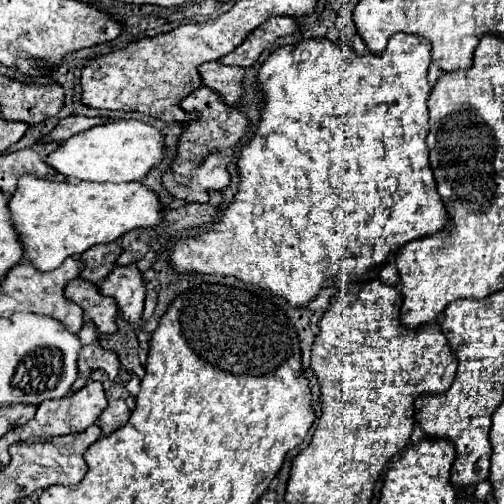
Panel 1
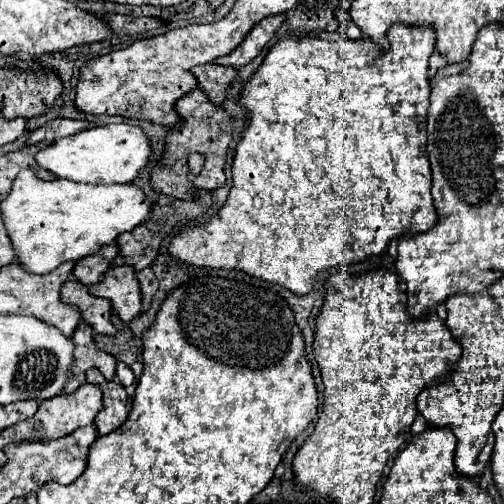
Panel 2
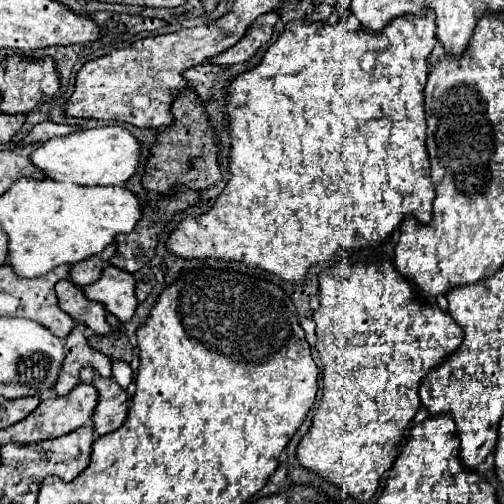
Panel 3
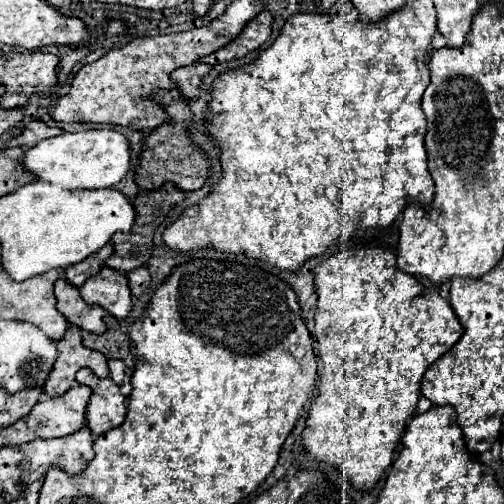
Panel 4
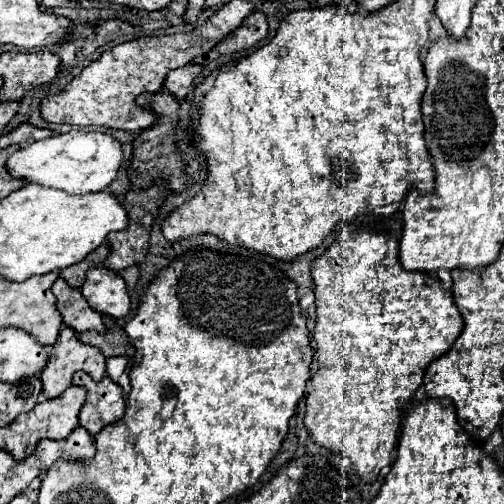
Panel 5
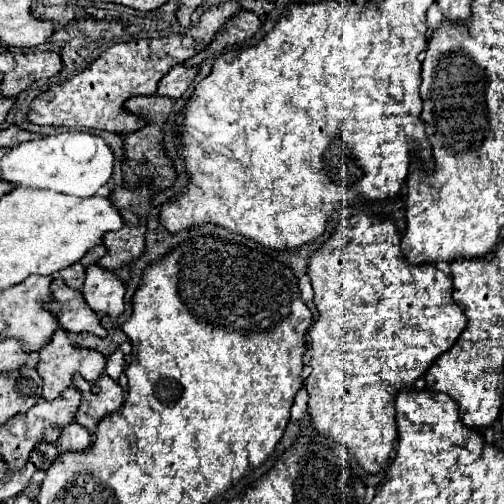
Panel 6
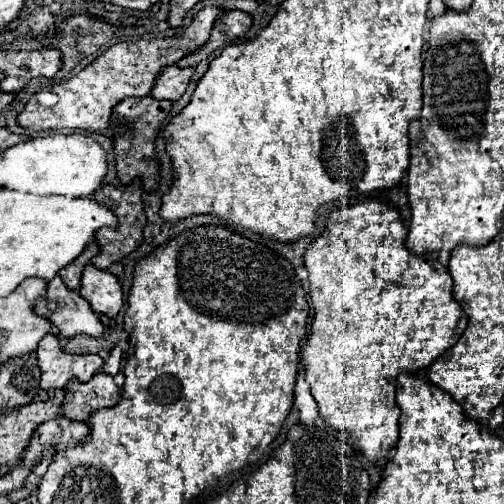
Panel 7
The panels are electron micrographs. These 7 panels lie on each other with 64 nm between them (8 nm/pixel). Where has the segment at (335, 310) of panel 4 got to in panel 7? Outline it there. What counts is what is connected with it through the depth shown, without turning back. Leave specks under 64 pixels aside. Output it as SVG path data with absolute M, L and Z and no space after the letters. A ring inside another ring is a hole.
M370 198L354 206L334 208L328 214L326 228L304 252L304 264L310 274L310 300L314 306L312 332L302 348L306 382L310 384L320 416L330 426L354 436L368 460L386 458L398 442L398 374L430 366L432 360L462 336L468 324L464 310L454 300L454 284L448 268L438 262L438 254L416 260L404 248L404 236L408 236L408 230L398 210L392 204Z

